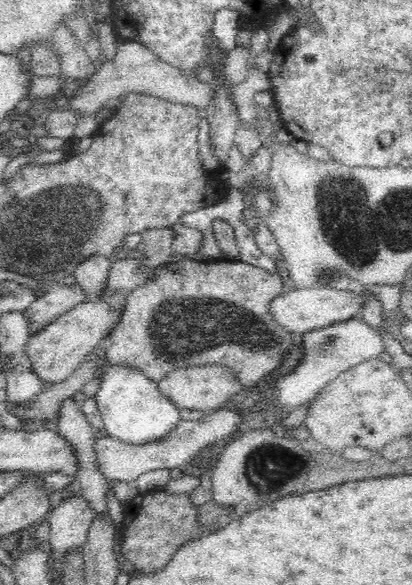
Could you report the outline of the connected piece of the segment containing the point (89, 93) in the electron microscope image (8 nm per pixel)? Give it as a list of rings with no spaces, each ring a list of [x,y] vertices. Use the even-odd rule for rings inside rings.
[[[117,40],[116,55],[112,61],[104,60],[101,67],[95,72],[80,92],[76,92],[73,99],[61,103],[62,107],[78,111],[78,115],[94,115],[108,100],[118,98],[120,95],[143,93],[159,96],[169,101],[182,104],[191,104],[206,109],[212,96],[217,90],[210,83],[201,82],[196,77],[196,72],[186,75],[179,68],[164,62],[157,54],[142,48],[139,42],[126,42]]]

